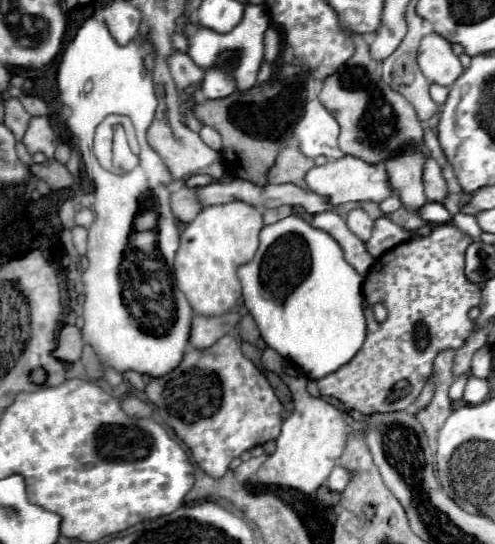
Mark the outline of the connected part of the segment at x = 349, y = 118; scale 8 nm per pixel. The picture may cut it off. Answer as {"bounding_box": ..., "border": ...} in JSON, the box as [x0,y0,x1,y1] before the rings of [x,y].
{"bounding_box":[319,35,423,165],"border":[[[351,35],[351,39],[355,41],[353,57],[331,77],[325,77],[319,91],[319,101],[341,127],[339,149],[345,155],[367,161],[369,165],[379,165],[387,159],[399,157],[409,145],[423,153],[423,127],[415,109],[405,97],[381,81],[381,65],[369,55],[369,45],[365,43],[363,35]]]}

